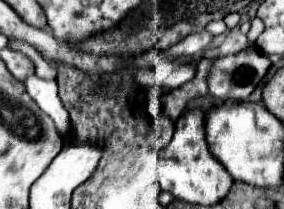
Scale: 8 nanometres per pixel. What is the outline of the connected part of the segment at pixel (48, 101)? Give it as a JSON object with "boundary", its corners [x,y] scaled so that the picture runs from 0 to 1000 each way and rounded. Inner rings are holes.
{"boundary":[[[127,359],[99,368],[85,388],[99,455],[134,493],[134,512],[183,560],[183,579],[197,589],[204,636],[218,636],[218,656],[246,646],[246,560],[239,531],[225,522],[211,464],[204,464],[204,416],[197,388],[148,388]]]}

